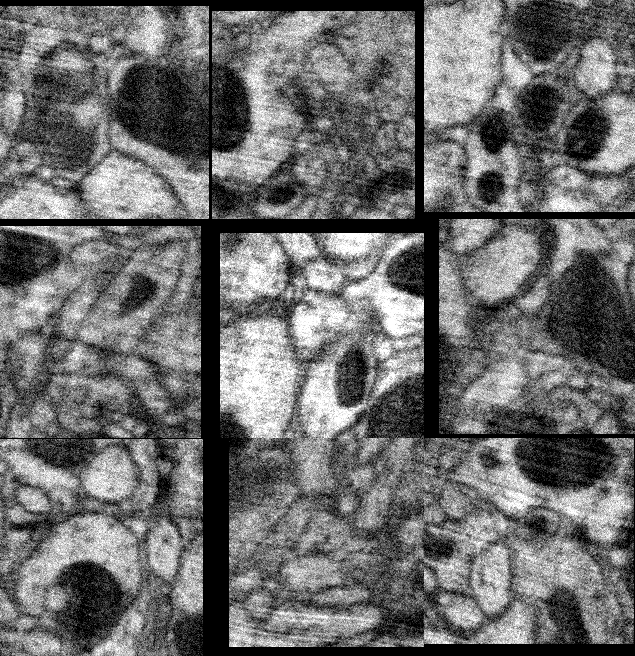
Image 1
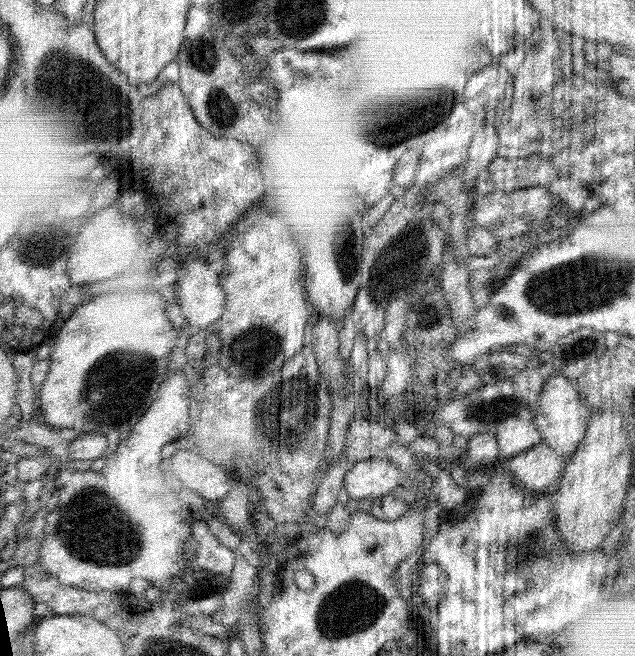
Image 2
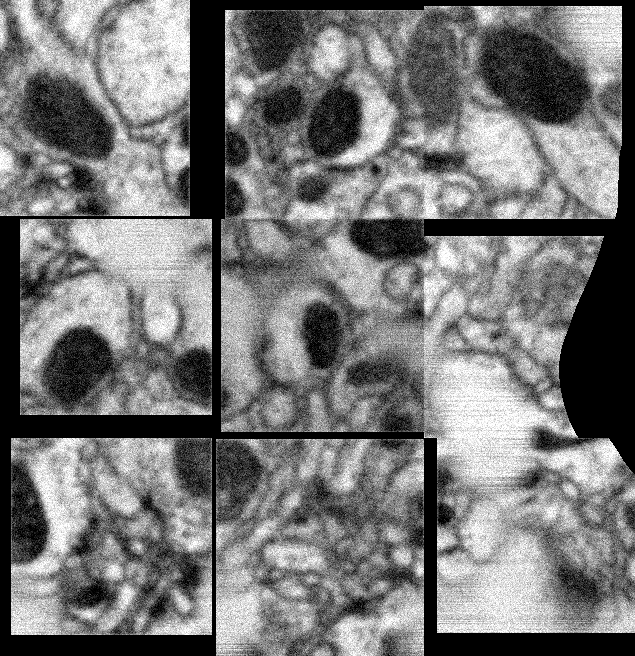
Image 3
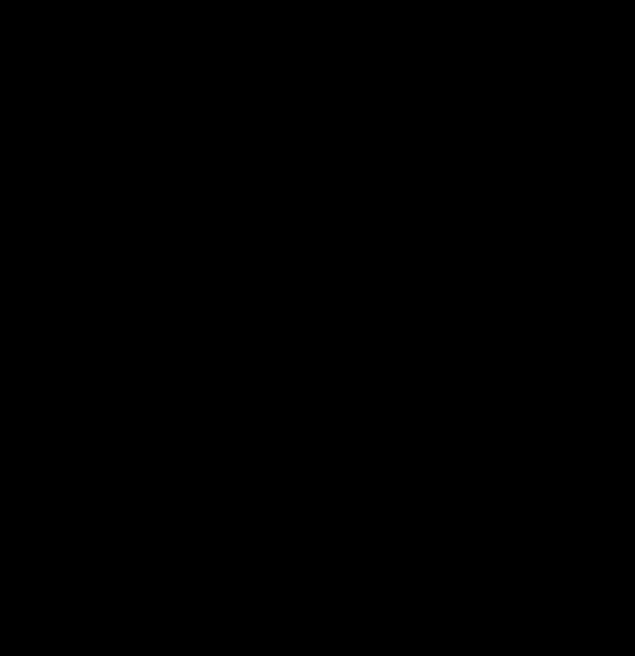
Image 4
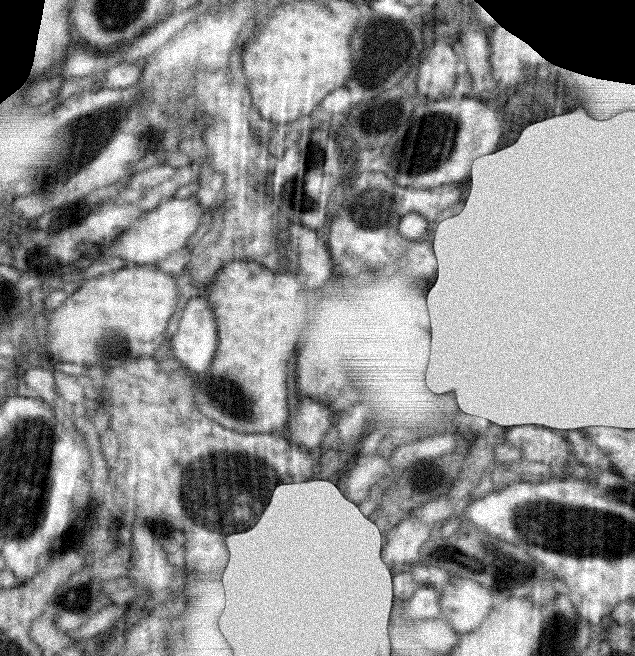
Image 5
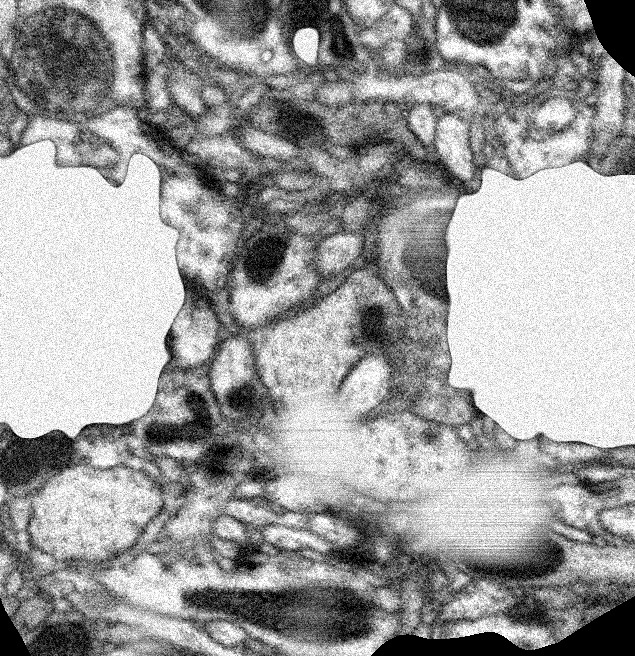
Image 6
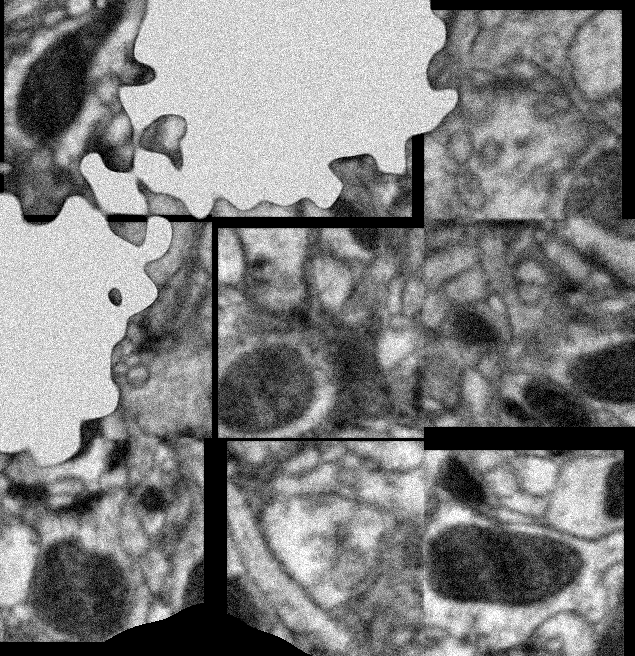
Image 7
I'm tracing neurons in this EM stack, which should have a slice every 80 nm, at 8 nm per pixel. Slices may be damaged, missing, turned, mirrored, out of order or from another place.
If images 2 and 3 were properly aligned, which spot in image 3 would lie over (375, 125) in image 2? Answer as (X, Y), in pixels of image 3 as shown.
(369, 233)

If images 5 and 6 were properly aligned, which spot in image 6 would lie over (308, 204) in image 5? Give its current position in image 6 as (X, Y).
(197, 403)

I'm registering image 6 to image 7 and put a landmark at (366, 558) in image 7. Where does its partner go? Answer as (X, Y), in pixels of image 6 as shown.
(538, 109)

